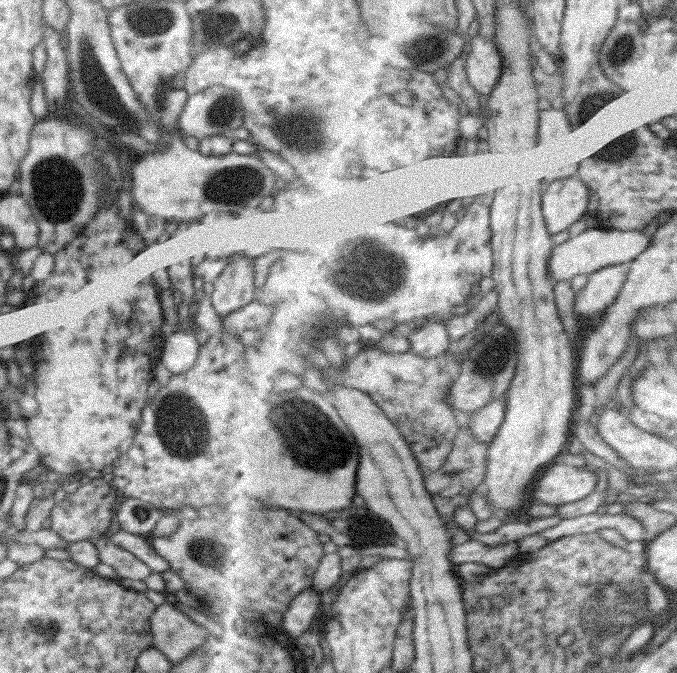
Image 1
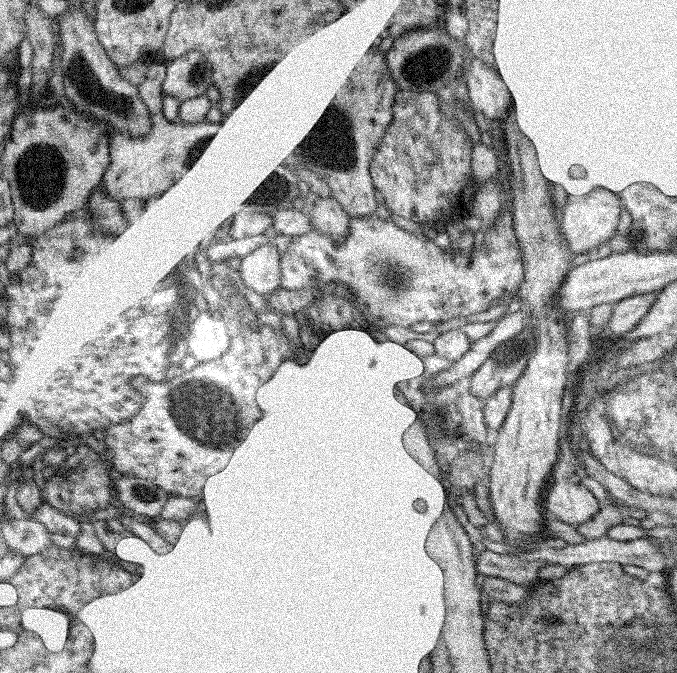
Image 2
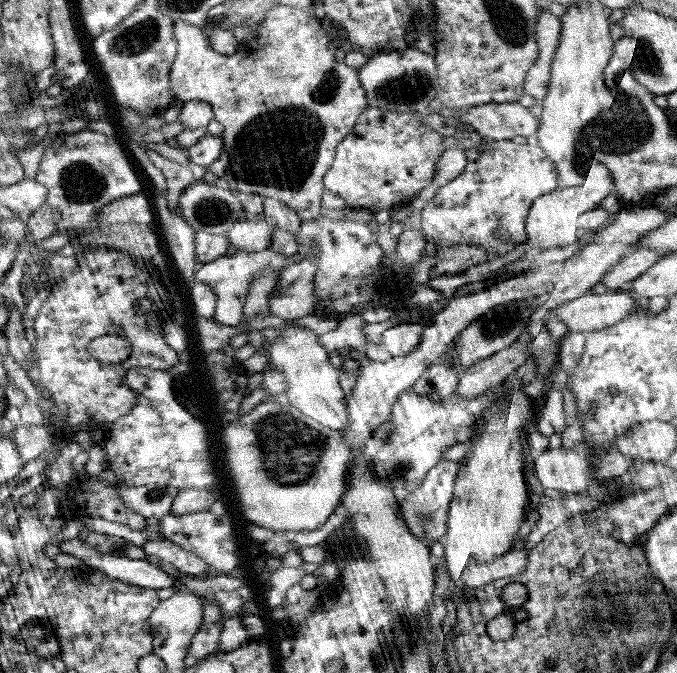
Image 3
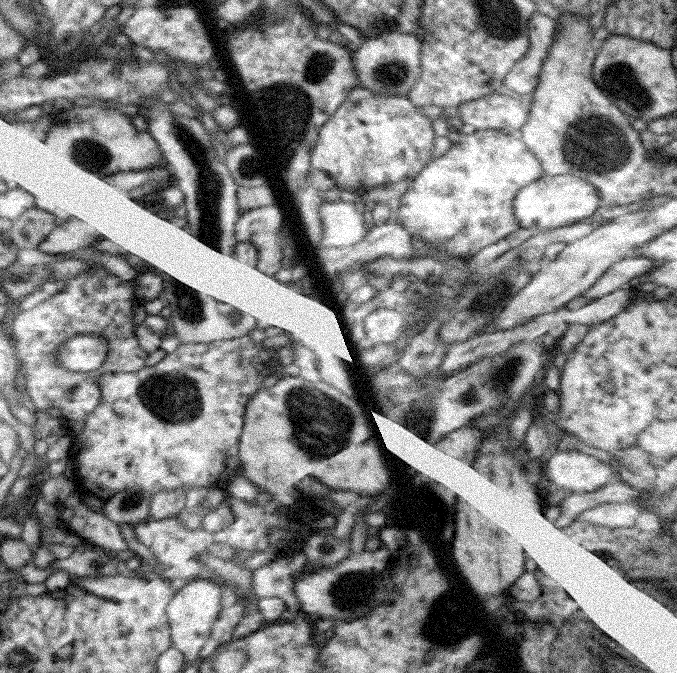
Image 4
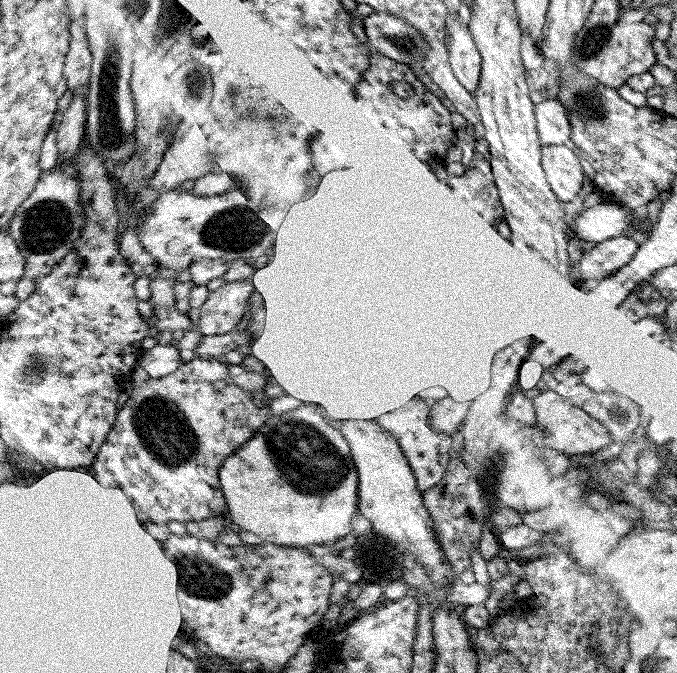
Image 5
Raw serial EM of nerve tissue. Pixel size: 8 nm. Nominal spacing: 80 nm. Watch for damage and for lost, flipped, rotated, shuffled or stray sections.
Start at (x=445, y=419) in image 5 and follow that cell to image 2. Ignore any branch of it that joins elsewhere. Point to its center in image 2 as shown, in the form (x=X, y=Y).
(x=496, y=409)

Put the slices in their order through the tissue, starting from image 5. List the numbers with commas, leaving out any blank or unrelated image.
5, 1, 2, 3, 4

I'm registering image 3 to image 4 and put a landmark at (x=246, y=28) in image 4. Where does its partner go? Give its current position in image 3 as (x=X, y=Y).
(x=254, y=49)

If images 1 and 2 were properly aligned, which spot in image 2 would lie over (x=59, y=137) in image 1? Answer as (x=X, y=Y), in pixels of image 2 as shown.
(x=43, y=128)

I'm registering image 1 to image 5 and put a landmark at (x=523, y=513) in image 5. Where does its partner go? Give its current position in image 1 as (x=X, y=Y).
(x=549, y=506)

